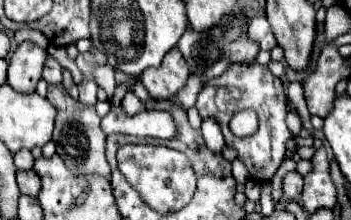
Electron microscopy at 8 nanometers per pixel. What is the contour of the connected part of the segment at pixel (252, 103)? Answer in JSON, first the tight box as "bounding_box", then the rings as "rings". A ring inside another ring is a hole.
{"bounding_box":[195,64,291,182],"rings":[[[233,64],[225,74],[221,74],[219,78],[213,78],[209,80],[199,96],[197,96],[197,104],[195,108],[199,110],[199,114],[203,118],[215,118],[221,126],[221,132],[225,136],[225,144],[233,150],[237,150],[237,158],[247,166],[249,174],[253,180],[257,182],[265,182],[265,180],[271,180],[273,174],[277,172],[283,156],[285,156],[285,150],[287,150],[287,140],[291,138],[291,132],[285,124],[285,114],[287,114],[287,104],[285,104],[285,92],[283,92],[283,84],[281,84],[281,78],[273,76],[269,72],[267,66],[259,66],[259,64]],[[225,88],[229,90],[229,96],[235,98],[235,112],[241,112],[245,108],[249,110],[255,110],[257,114],[257,120],[259,120],[259,128],[255,134],[251,136],[233,136],[233,132],[229,130],[229,120],[235,112],[223,112],[217,108],[217,92]]]}

